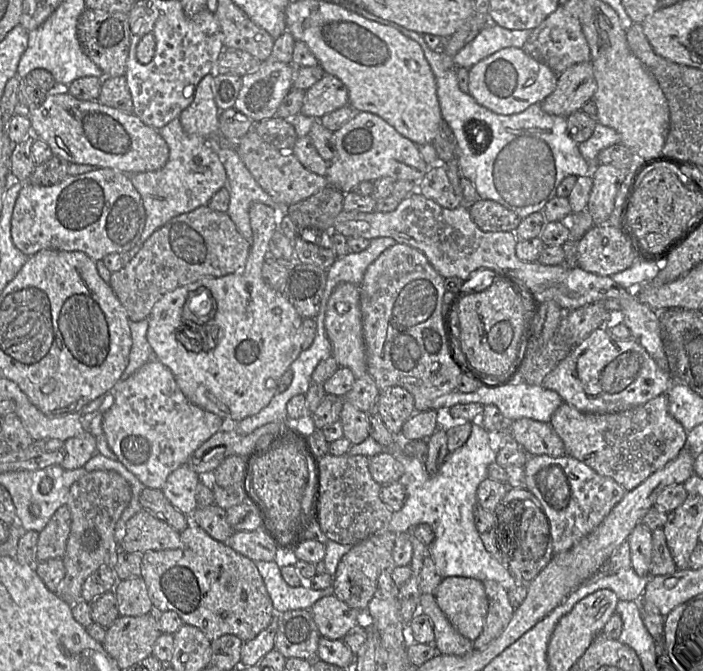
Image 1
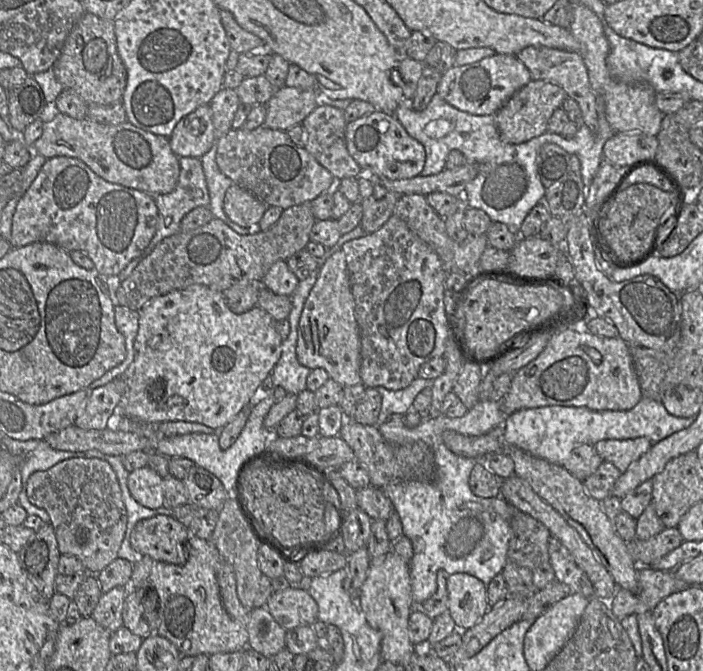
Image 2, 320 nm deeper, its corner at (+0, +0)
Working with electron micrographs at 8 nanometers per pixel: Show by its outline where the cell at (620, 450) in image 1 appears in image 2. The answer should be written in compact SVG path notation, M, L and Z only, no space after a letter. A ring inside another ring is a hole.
M645 437L631 439L606 439L597 442L594 449L599 456L615 465L621 473L643 456L653 442Z

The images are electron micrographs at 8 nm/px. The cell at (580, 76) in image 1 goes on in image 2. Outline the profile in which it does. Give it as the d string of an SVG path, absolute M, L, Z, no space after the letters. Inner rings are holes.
M531 80L516 91L494 114L501 139L509 144L520 144L541 136L548 131L548 121L553 112L561 107L567 97L564 89L557 84L544 80Z

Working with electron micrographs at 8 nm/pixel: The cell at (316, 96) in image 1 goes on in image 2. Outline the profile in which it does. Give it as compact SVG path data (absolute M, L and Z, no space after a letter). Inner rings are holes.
M284 86L277 90L264 105L266 118L262 126L287 131L302 124L320 102L320 96L316 90Z

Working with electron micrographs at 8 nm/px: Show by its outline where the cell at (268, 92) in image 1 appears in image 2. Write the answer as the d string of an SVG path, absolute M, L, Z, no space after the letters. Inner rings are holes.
M222 88L209 103L216 141L232 129L234 116L241 104L235 89Z

